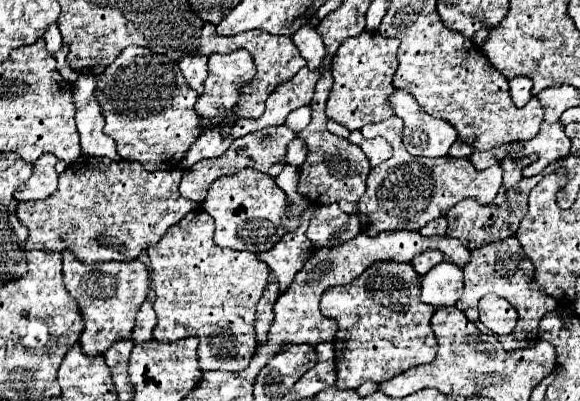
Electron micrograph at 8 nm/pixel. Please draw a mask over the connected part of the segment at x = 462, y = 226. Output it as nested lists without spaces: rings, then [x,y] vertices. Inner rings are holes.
[[[531,177],[531,179],[521,179],[517,185],[513,185],[513,189],[505,189],[501,187],[495,201],[491,205],[479,205],[477,201],[473,199],[467,199],[467,201],[459,201],[457,205],[453,205],[453,209],[449,209],[447,213],[447,221],[449,221],[449,227],[447,227],[447,237],[455,237],[459,239],[469,251],[473,249],[479,249],[481,245],[487,245],[487,243],[493,243],[493,241],[503,241],[511,235],[517,233],[519,225],[507,225],[507,215],[513,217],[513,219],[521,219],[525,213],[525,207],[527,207],[527,197],[531,193],[531,189],[539,183],[539,177]]]

